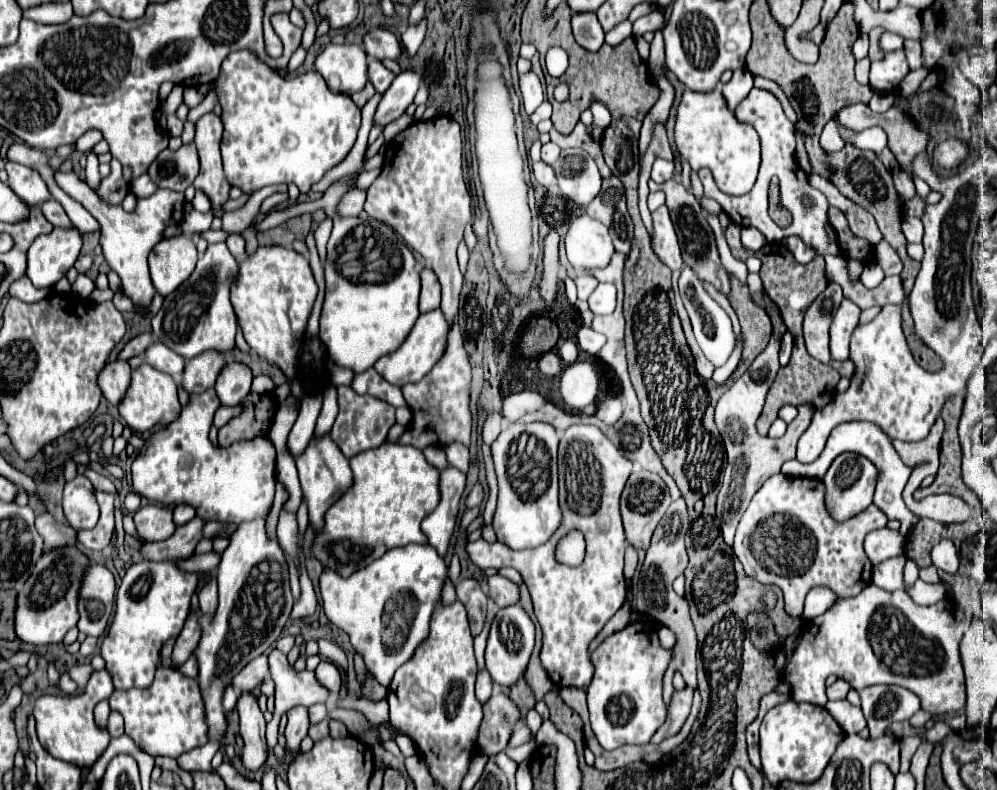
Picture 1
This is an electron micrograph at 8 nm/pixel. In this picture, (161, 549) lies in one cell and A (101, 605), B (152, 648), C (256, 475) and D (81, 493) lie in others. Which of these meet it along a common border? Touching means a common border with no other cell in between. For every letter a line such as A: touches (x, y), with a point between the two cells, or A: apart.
A: apart
B: touches (159, 561)
C: touches (203, 517)
D: apart

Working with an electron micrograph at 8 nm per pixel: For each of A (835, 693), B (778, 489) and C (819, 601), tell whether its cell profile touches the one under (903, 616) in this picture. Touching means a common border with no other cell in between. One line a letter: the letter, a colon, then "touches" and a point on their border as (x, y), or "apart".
A: touches (845, 681)
B: touches (857, 594)
C: touches (829, 608)

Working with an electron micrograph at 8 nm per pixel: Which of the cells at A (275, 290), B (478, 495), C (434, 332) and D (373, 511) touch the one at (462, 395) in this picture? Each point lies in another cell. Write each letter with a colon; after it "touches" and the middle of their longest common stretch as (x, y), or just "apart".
A: apart
B: apart
C: touches (435, 364)
D: touches (410, 445)

